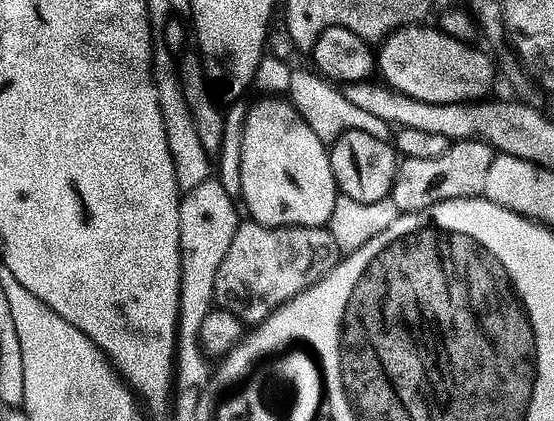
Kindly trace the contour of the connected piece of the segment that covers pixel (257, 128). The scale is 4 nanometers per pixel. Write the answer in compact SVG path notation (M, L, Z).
M286 106L286 108L274 108L271 112L266 112L257 117L256 123L253 125L252 131L248 136L248 151L245 160L245 196L246 196L246 216L251 220L253 227L257 231L264 232L268 235L273 235L278 231L292 230L292 229L310 229L330 232L332 228L332 221L337 217L338 201L342 194L342 187L336 178L336 170L332 166L332 158L330 157L330 150L327 141L320 138L312 127L308 126L308 122L300 115L300 113L293 106Z

